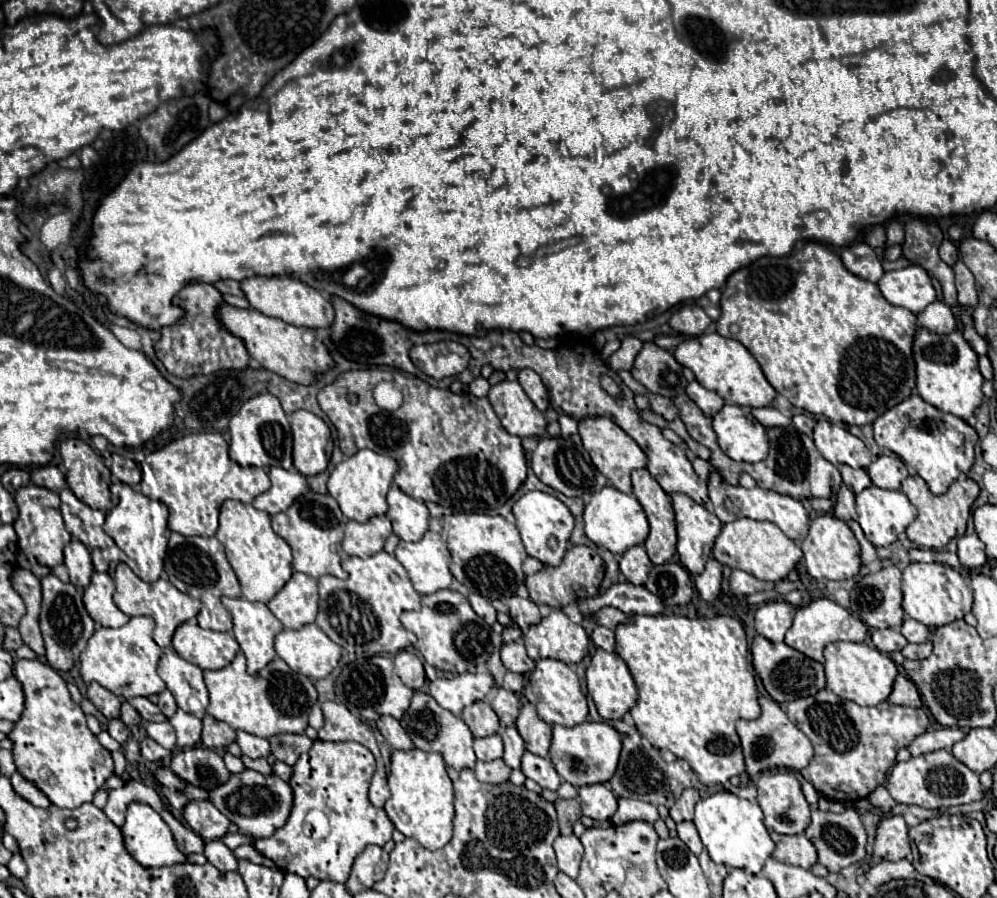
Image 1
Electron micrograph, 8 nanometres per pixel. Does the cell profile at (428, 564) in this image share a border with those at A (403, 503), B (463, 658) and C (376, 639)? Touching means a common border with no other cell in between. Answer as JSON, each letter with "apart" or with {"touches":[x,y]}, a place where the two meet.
{"A":{"touches":[414,541]},"B":{"touches":[433,592]},"C":{"touches":[407,573]}}

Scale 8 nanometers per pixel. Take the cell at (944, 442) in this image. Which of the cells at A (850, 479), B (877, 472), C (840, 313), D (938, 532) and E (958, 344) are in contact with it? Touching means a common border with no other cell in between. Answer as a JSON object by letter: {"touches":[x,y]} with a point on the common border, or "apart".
{"A":"apart","B":{"touches":[902,461]},"C":{"touches":[892,407]},"D":{"touches":[928,485]},"E":{"touches":[938,408]}}

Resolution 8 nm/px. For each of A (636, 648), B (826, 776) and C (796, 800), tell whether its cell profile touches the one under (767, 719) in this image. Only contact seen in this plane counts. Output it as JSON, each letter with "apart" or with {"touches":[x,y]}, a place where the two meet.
{"A":{"touches":[738,735]},"B":{"touches":[804,734]},"C":{"touches":[777,768]}}

